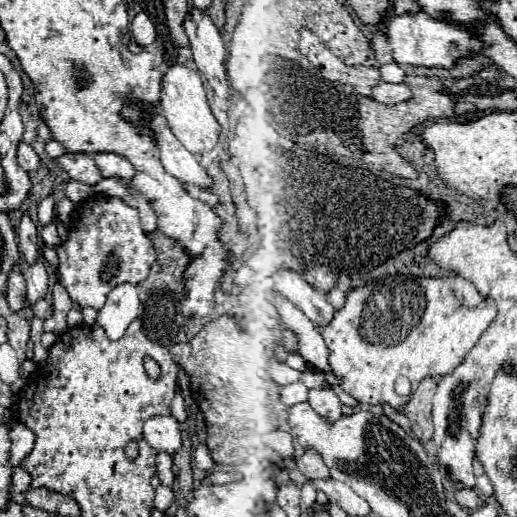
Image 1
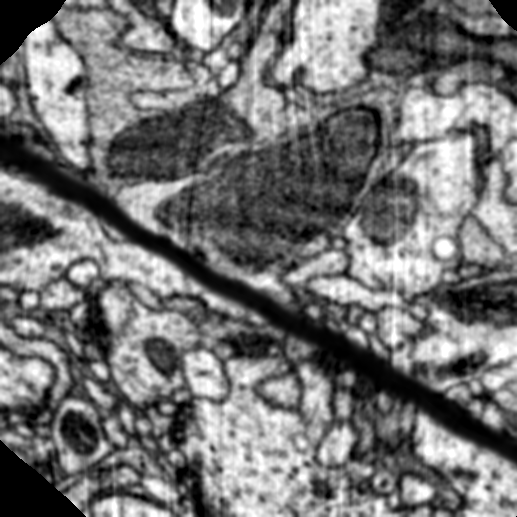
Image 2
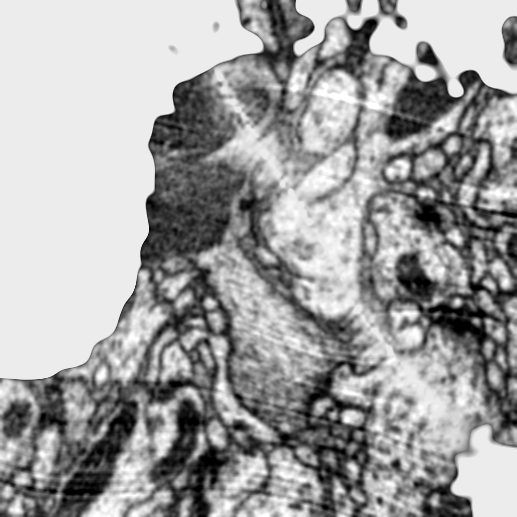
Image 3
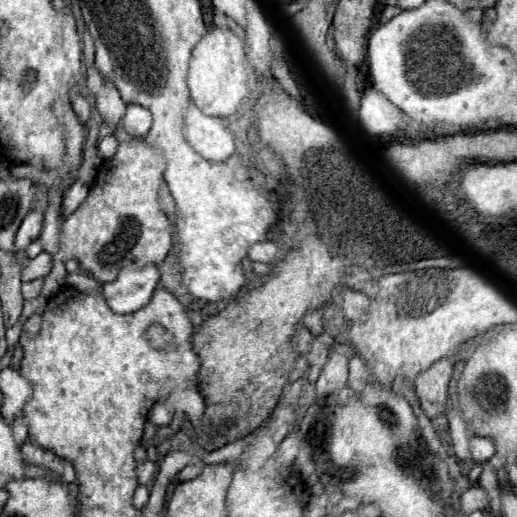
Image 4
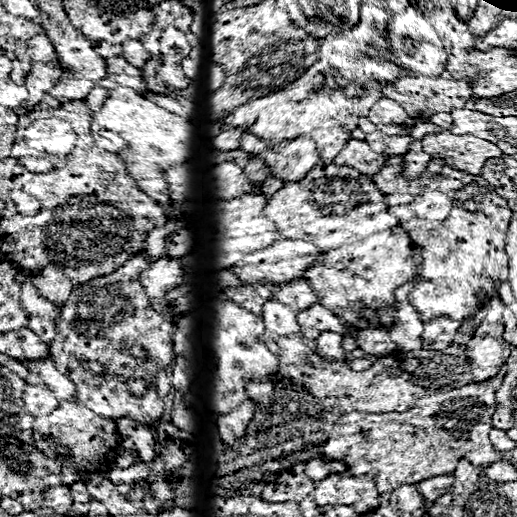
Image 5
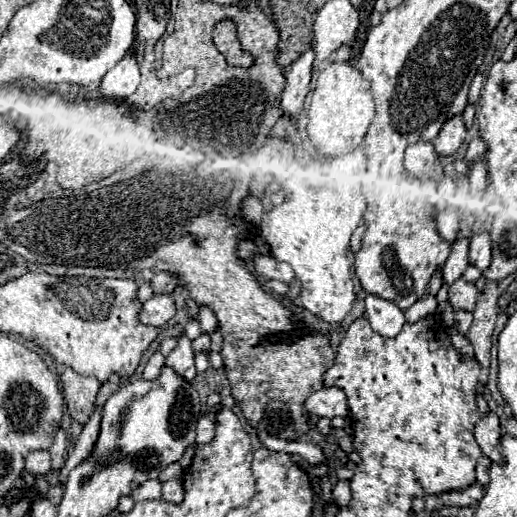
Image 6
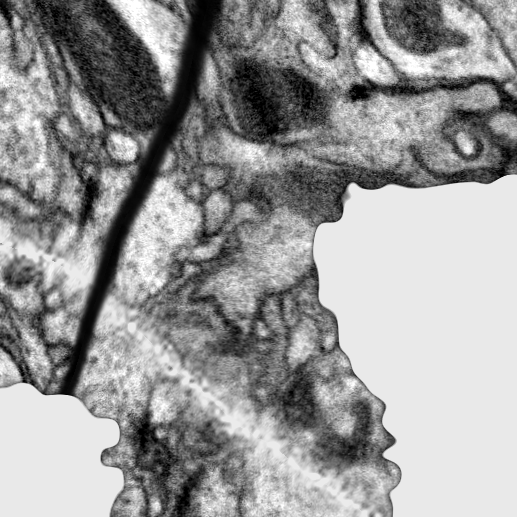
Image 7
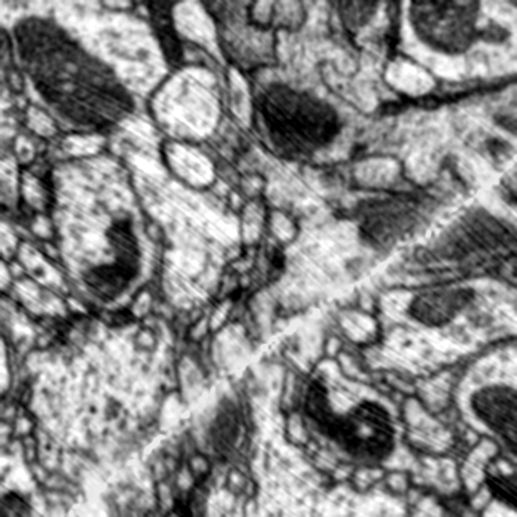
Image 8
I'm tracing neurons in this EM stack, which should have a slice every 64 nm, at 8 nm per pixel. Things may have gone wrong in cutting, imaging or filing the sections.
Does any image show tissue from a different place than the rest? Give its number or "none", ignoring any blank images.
5

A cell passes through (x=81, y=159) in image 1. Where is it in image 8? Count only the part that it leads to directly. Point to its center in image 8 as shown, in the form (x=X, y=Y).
(x=37, y=121)

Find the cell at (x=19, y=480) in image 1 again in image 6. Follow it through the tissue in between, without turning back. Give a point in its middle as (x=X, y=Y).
(x=481, y=470)

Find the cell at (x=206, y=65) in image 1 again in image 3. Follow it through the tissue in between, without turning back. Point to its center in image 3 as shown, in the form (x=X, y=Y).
(x=300, y=68)

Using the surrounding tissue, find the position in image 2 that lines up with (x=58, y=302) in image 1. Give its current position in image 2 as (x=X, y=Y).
(x=148, y=409)

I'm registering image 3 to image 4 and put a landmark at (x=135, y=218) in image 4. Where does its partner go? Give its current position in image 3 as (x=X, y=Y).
(x=399, y=259)

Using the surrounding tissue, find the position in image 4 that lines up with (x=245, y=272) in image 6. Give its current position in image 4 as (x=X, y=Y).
(x=294, y=262)

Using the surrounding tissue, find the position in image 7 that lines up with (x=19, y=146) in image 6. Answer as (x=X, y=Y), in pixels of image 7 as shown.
(x=441, y=137)

